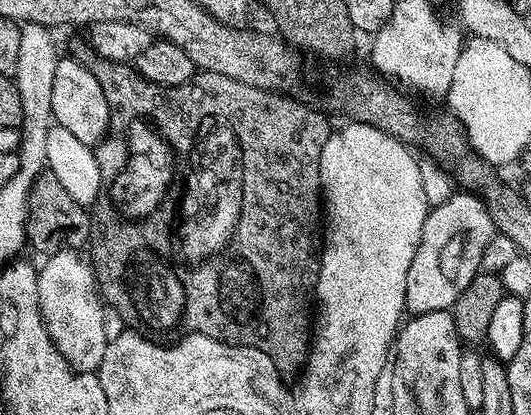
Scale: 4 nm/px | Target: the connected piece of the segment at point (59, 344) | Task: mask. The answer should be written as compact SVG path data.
M74 248L55 250L38 270L38 303L48 336L72 369L79 372L97 371L104 360L108 341L103 299L96 285L94 267L89 257L81 258Z

